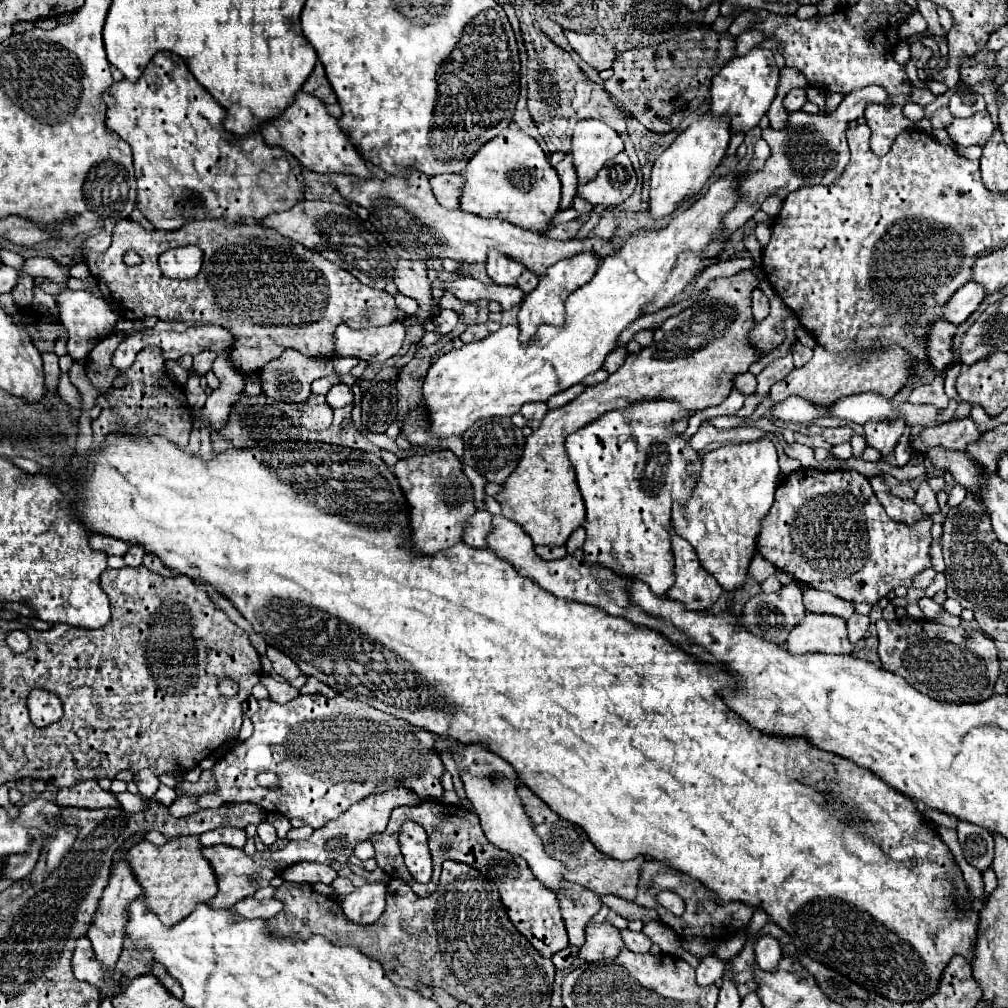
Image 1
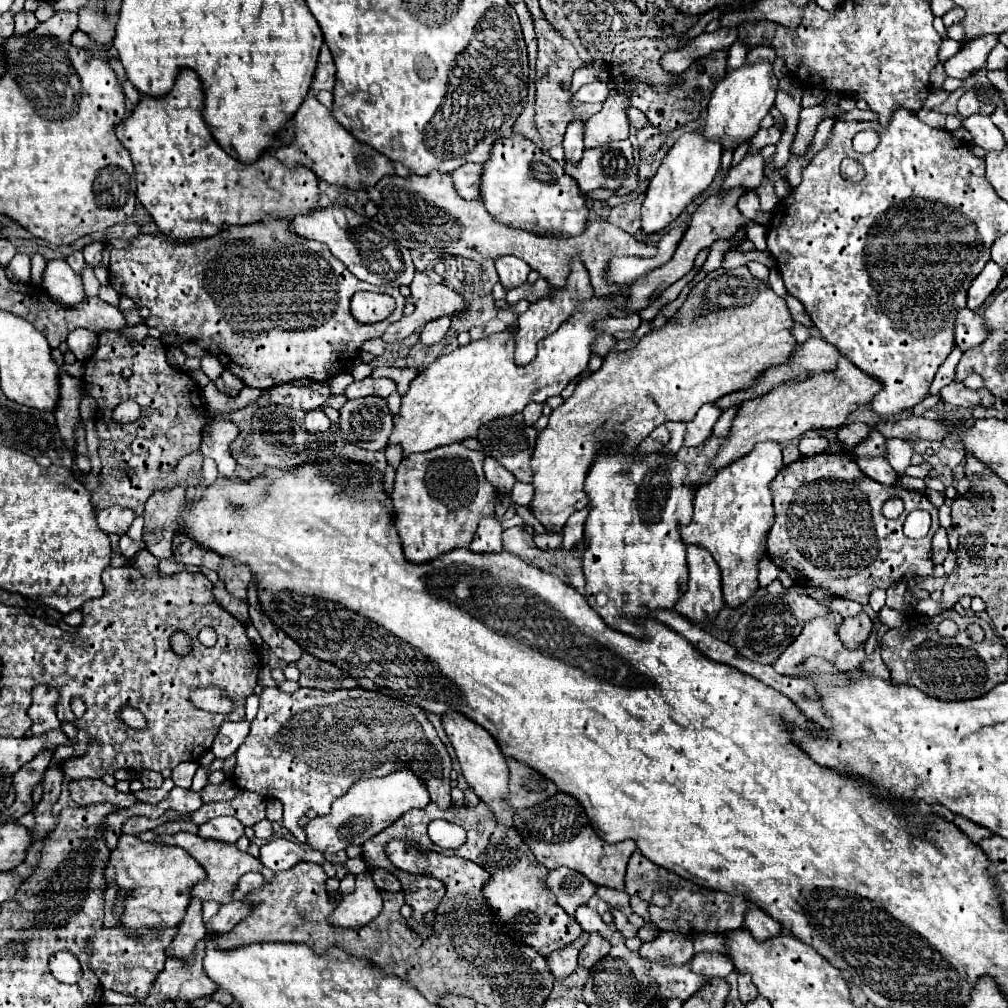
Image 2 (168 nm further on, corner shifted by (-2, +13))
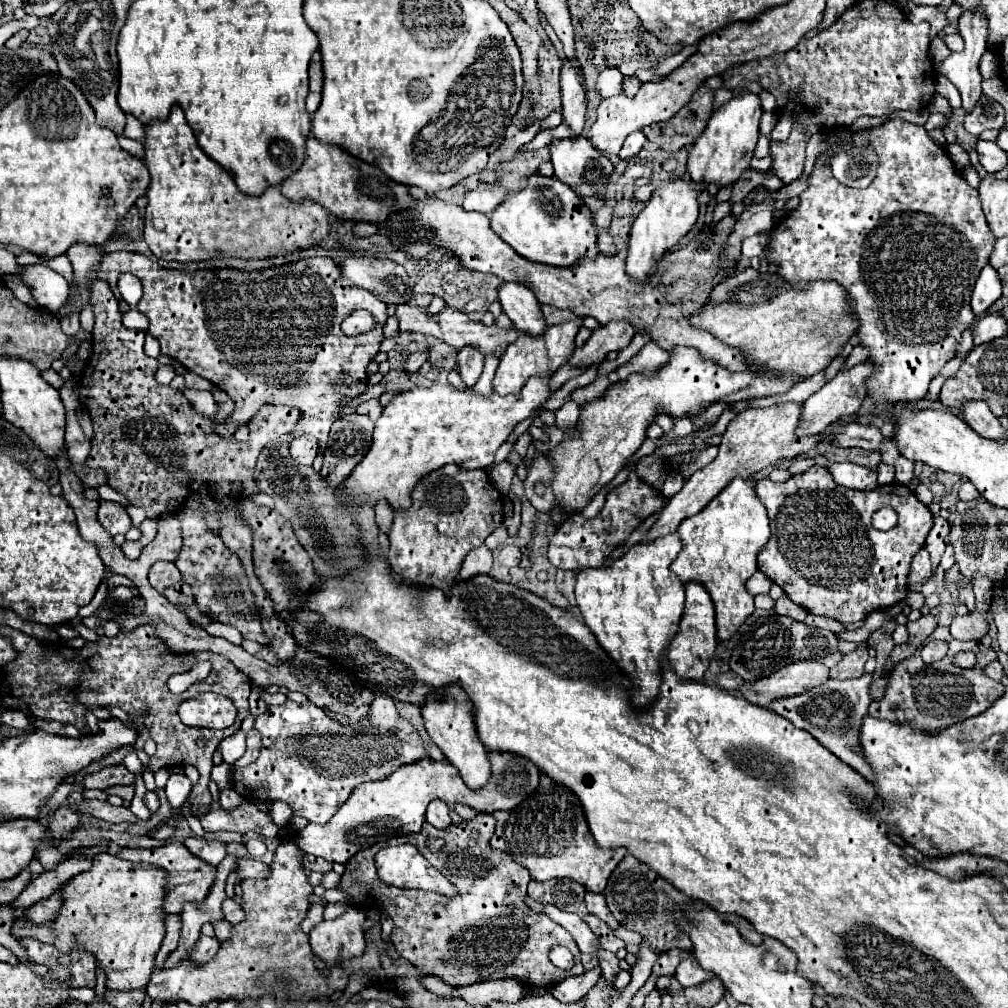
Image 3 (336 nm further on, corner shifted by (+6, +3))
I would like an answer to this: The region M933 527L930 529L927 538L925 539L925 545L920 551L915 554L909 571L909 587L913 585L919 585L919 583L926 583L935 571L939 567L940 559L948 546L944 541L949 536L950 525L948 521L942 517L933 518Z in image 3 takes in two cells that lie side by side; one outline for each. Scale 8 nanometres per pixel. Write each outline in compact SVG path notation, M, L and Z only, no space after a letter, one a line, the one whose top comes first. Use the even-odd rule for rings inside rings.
M942 517L933 518L933 527L930 529L925 539L925 549L929 551L931 565L933 565L933 574L939 567L940 559L948 546L944 541L949 536L950 525Z
M922 547L920 551L915 554L909 571L909 587L913 585L919 585L919 583L926 583L932 578L933 565L931 565L931 559L929 551Z

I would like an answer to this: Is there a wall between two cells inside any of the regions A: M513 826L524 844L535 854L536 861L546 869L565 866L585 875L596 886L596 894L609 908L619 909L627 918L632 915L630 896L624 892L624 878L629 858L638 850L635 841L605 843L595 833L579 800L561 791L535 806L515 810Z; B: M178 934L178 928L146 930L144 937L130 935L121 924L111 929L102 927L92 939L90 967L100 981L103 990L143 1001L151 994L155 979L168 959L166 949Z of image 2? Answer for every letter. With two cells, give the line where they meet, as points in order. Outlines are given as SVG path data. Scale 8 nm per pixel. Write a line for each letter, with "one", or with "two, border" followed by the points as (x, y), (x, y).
A: two, border (596, 886), (601, 885), (623, 890)
B: one

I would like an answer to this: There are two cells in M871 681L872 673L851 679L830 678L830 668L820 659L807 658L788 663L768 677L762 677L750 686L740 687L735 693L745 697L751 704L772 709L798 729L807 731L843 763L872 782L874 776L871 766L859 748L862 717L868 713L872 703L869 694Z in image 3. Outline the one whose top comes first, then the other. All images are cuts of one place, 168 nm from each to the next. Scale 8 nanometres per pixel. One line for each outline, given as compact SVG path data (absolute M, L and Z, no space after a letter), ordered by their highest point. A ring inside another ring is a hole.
M807 658L788 663L768 677L740 687L737 696L743 696L751 704L770 708L771 700L799 695L823 685L830 678L830 668L820 659Z
M872 673L861 677L837 680L829 678L826 683L806 693L771 700L770 709L793 723L800 730L810 733L821 745L829 749L843 763L872 782L874 776L859 748L859 734L862 717L868 713L872 699L869 694Z

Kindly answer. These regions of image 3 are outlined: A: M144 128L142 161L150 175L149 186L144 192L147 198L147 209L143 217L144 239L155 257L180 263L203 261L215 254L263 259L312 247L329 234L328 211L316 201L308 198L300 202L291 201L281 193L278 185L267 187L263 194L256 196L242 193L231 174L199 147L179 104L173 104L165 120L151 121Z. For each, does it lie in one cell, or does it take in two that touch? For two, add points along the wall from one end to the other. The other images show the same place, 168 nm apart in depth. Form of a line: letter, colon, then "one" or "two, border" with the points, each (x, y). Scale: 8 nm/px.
A: one

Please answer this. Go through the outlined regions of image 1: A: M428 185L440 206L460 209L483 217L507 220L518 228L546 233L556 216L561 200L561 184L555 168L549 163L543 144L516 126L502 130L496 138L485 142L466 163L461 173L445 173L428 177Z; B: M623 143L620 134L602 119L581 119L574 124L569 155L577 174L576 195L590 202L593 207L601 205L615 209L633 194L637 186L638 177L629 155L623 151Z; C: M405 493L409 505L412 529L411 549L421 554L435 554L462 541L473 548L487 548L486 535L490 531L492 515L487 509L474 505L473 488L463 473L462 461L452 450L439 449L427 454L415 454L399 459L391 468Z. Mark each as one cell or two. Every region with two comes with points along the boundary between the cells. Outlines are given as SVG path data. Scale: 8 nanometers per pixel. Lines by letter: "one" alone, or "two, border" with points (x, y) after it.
A: two, border (460, 173), (463, 182), (457, 203), (458, 208)
B: two, border (622, 151), (611, 157), (595, 176), (587, 182), (578, 185)
C: two, border (477, 508), (465, 520), (464, 526), (461, 529), (462, 540)

